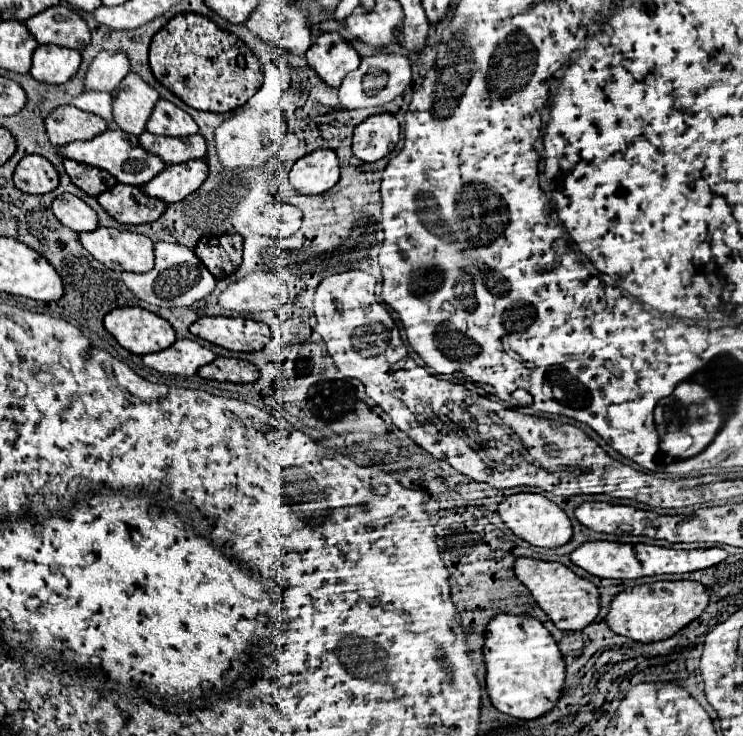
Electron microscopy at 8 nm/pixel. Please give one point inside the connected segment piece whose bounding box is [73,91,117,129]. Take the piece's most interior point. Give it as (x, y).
(99, 103)

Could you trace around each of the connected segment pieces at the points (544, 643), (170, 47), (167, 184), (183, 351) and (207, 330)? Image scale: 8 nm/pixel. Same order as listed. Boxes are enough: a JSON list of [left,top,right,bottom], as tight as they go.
[[483,613,565,719],[149,15,261,113],[141,159,207,203],[143,339,215,375],[189,317,271,351]]

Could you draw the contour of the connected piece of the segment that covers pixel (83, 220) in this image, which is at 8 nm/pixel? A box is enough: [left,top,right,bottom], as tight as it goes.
[53,193,97,233]

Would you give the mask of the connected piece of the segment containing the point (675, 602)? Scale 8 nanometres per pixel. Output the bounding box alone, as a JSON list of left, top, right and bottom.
[605,581,707,641]

